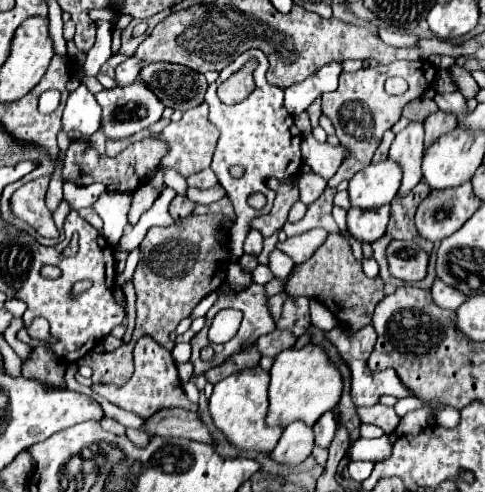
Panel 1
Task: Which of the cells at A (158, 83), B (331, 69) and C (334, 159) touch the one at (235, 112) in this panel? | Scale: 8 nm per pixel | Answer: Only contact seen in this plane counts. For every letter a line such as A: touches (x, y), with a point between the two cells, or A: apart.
A: touches (205, 93)
B: touches (285, 106)
C: touches (300, 150)

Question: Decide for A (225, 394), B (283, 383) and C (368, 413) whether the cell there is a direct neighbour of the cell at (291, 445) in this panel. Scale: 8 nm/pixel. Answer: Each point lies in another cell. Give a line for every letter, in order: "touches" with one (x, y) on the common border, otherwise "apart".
A: touches (278, 440)
B: touches (301, 420)
C: apart

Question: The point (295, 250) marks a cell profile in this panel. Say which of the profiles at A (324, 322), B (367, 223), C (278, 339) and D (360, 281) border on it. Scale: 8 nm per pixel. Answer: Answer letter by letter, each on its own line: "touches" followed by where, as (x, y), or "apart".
A: apart
B: apart
C: apart
D: touches (313, 251)

